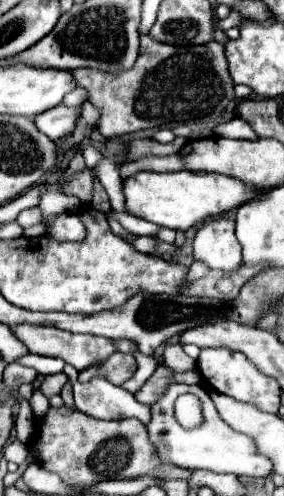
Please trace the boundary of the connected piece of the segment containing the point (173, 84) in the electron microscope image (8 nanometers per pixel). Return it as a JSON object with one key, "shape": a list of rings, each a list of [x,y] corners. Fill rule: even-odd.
{"shape":[[[149,34],[141,36],[139,58],[133,68],[125,72],[101,72],[99,68],[79,68],[73,70],[77,86],[83,86],[89,92],[89,102],[101,110],[99,132],[105,138],[117,138],[123,134],[147,130],[147,128],[165,128],[175,122],[189,122],[209,116],[221,116],[231,100],[237,100],[233,94],[233,80],[227,70],[225,48],[219,42],[209,42],[201,46],[173,46],[153,40]]]}

